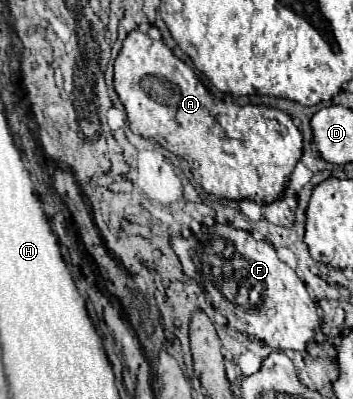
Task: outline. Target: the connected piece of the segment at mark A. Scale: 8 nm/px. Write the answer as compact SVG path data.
M134 30L124 38L120 54L114 60L114 88L126 108L130 130L184 158L196 176L194 180L212 196L228 200L252 198L260 204L274 202L288 186L294 164L302 156L302 134L286 112L272 106L240 106L224 100L218 104L188 64L178 60L162 40L152 40L144 32Z

